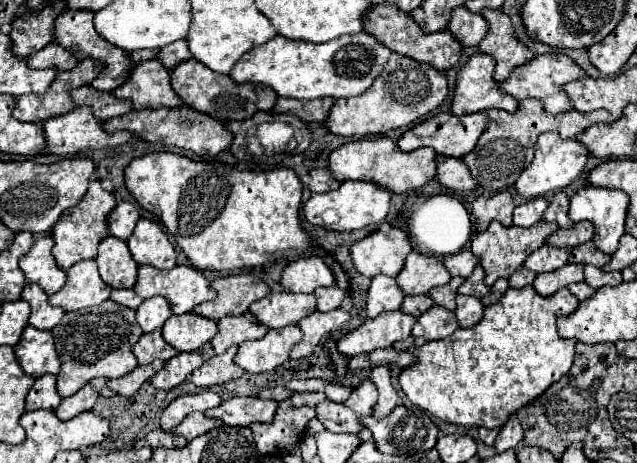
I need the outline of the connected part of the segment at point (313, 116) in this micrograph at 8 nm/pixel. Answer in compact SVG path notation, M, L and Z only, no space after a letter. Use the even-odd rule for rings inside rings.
M323 97L319 101L295 101L295 99L279 99L273 107L273 111L277 113L293 113L299 119L303 119L305 123L313 123L313 121L325 121L329 115L329 109L333 107L335 99L331 97Z

